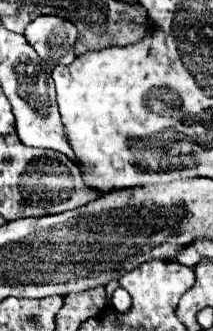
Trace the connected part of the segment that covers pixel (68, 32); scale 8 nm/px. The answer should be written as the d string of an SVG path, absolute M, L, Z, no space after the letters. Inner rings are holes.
M39 16L25 28L23 34L47 64L67 66L75 60L73 46L77 40L77 28L73 22L59 16Z

